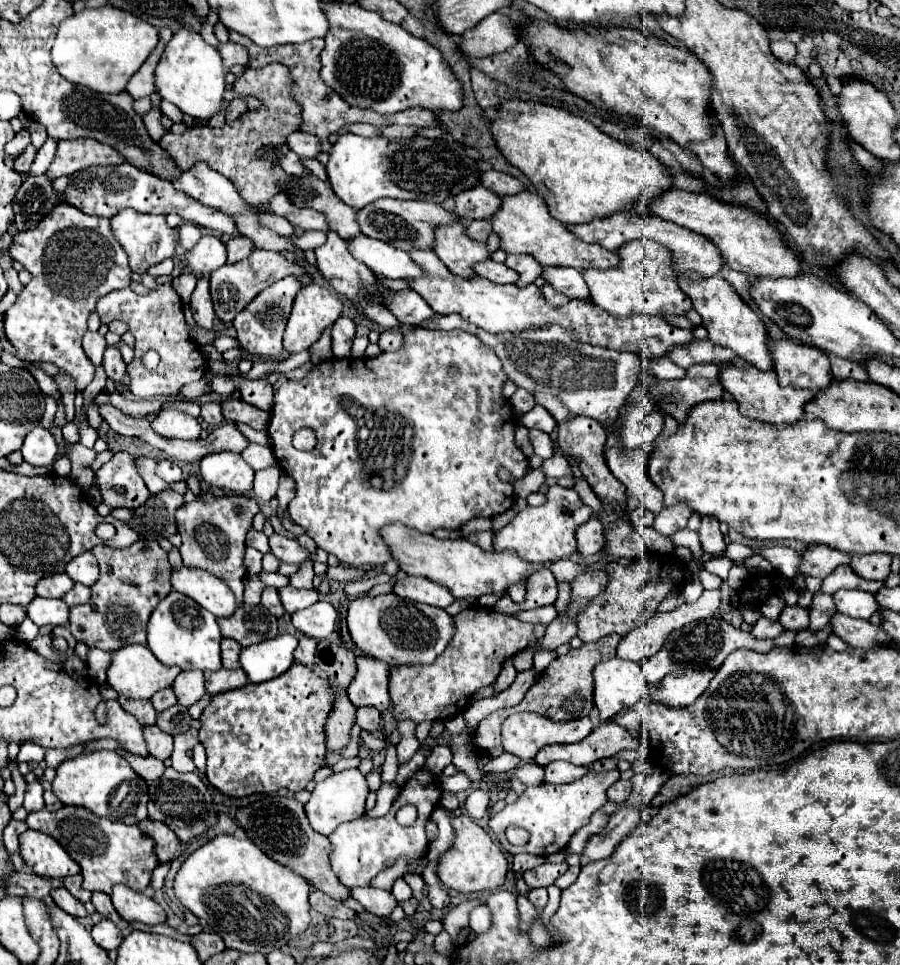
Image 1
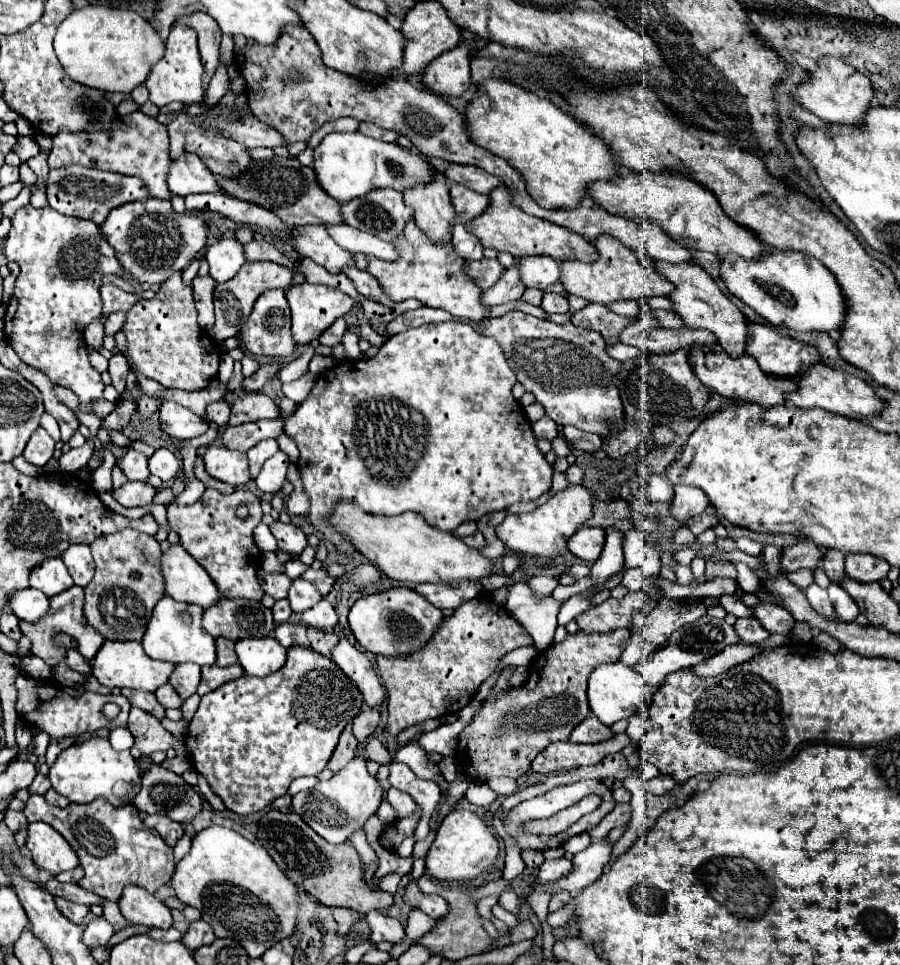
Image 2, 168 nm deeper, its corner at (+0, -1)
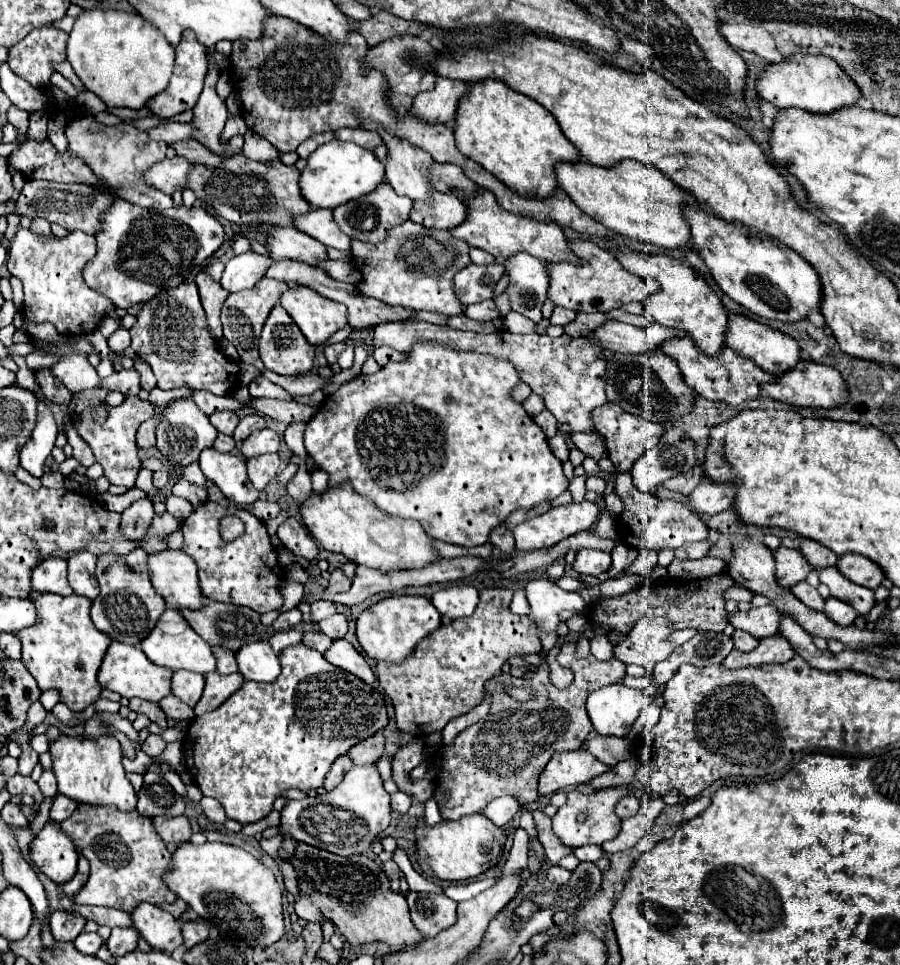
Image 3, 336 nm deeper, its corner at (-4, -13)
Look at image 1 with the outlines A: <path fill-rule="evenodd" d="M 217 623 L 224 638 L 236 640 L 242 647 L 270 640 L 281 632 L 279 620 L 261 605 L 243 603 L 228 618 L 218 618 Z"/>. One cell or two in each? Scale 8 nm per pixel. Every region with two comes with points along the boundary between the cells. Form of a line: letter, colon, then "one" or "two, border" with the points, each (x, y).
A: one

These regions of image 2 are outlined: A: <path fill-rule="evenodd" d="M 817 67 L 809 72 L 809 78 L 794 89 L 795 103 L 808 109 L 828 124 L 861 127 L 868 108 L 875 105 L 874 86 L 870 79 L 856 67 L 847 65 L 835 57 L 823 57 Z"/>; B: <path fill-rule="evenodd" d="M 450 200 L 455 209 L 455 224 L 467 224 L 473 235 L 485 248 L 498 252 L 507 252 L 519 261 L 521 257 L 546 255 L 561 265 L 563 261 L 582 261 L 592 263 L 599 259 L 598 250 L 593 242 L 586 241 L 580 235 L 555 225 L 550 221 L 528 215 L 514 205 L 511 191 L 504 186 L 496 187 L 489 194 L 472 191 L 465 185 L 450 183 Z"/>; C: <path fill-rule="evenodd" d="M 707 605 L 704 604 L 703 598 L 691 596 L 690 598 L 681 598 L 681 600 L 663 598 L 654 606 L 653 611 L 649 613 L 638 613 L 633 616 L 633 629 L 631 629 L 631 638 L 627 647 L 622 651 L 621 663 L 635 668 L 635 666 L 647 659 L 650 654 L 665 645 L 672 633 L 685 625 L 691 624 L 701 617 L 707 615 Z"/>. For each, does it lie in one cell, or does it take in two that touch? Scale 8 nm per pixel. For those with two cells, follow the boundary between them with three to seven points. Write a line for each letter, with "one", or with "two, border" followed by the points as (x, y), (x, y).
A: one
B: two, border (489, 194), (487, 208), (466, 223)
C: one

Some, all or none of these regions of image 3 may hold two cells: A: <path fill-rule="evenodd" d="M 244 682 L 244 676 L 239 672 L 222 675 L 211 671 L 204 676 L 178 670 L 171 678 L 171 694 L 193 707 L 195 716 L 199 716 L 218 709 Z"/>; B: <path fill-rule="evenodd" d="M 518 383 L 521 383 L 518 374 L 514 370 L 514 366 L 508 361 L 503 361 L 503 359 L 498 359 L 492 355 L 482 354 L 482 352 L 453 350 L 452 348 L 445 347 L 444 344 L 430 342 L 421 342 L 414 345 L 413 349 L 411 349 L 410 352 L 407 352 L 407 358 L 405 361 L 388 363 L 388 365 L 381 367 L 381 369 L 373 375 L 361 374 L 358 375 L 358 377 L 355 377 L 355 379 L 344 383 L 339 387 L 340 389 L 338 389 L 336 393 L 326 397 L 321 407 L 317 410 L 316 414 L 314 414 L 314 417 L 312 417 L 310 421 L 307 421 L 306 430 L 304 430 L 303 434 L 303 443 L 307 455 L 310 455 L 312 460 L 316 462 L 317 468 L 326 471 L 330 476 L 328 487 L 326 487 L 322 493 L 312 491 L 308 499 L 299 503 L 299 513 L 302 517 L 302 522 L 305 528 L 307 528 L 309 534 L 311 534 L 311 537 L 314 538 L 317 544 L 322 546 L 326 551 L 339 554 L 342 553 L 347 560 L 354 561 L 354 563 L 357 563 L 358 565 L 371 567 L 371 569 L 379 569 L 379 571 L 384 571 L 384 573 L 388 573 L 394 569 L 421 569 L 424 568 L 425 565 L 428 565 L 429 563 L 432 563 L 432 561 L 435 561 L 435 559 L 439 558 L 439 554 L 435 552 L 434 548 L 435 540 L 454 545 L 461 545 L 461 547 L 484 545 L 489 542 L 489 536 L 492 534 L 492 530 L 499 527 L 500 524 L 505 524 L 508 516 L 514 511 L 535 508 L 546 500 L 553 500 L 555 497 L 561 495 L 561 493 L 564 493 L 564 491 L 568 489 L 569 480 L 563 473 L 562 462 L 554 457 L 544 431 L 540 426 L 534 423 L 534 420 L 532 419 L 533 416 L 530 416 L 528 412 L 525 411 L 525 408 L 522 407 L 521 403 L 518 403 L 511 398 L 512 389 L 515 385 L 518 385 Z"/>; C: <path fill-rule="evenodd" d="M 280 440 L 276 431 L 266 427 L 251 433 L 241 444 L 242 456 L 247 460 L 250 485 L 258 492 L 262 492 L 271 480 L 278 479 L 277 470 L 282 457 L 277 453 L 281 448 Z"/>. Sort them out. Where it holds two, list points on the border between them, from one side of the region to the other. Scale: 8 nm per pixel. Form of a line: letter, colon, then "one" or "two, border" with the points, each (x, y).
A: two, border (205, 676), (203, 691), (193, 707)
B: two, border (328, 486), (349, 482), (360, 495), (367, 495), (382, 510), (417, 520), (433, 541)
C: two, border (276, 453), (266, 452), (252, 456), (247, 460)

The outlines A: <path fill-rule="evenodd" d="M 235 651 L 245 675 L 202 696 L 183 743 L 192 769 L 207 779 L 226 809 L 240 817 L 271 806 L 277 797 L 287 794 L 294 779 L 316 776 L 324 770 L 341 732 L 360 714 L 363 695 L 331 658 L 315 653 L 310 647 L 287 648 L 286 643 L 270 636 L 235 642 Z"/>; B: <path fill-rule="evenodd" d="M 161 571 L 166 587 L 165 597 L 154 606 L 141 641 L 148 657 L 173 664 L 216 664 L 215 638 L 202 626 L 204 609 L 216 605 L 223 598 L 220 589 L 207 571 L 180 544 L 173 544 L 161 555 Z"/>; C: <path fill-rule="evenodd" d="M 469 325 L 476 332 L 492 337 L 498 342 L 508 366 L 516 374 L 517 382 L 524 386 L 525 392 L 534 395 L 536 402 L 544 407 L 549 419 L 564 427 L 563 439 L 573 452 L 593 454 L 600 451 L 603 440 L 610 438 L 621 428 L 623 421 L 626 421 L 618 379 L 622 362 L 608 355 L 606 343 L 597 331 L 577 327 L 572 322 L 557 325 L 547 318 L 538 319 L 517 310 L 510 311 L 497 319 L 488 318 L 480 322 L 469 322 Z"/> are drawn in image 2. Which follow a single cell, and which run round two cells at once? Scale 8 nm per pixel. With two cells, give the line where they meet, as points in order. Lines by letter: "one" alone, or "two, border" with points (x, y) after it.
A: two, border (288, 648), (285, 661), (274, 672), (263, 677), (245, 674)
B: two, border (166, 594), (176, 600), (197, 604), (204, 608)
C: two, border (564, 427), (567, 424), (571, 424), (582, 430), (594, 432), (603, 439)

